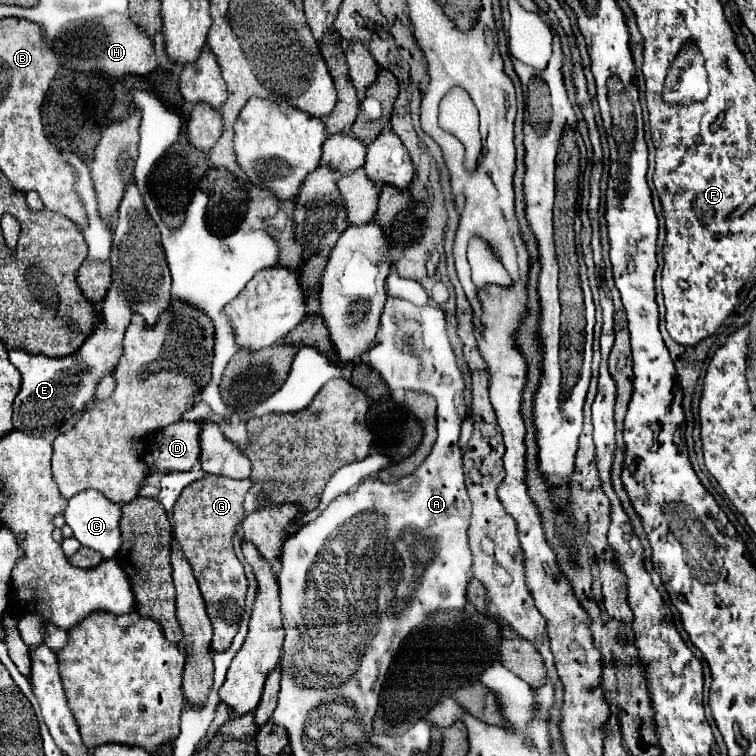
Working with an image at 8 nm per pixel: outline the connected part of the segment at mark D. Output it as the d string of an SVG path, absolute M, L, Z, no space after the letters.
M178 422L170 424L170 428L162 428L154 440L146 438L146 464L150 464L150 472L182 472L182 470L192 470L198 462L200 456L200 446L198 446L198 432L200 424L198 422Z

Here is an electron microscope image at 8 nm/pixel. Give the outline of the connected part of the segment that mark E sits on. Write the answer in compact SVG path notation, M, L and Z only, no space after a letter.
M128 184L126 194L124 194L120 208L118 208L116 226L112 232L110 264L112 264L112 284L102 300L100 322L94 324L92 334L84 340L84 344L78 348L76 354L62 356L62 358L50 358L44 354L28 354L24 350L10 352L10 362L16 366L16 370L22 376L22 386L20 386L20 392L14 400L14 418L12 420L14 420L16 430L32 434L32 436L46 436L48 432L56 432L64 422L70 422L82 410L86 410L86 406L92 404L96 398L98 382L106 374L112 374L114 368L118 366L118 360L122 356L124 332L126 332L134 312L144 318L146 326L154 326L158 322L158 316L170 306L170 270L168 270L164 248L160 242L160 232L158 232L156 224L152 222L152 218L148 216L144 202L140 198L140 192L138 192L138 188L134 188L134 184Z

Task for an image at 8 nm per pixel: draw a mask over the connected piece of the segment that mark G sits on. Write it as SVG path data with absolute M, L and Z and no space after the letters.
M206 474L206 478L200 478L184 488L180 500L174 506L174 534L200 584L206 612L214 626L212 648L218 652L230 648L246 606L248 578L244 574L244 566L234 554L232 534L236 522L242 518L242 498L252 486L254 484L248 478L234 480L226 476Z

